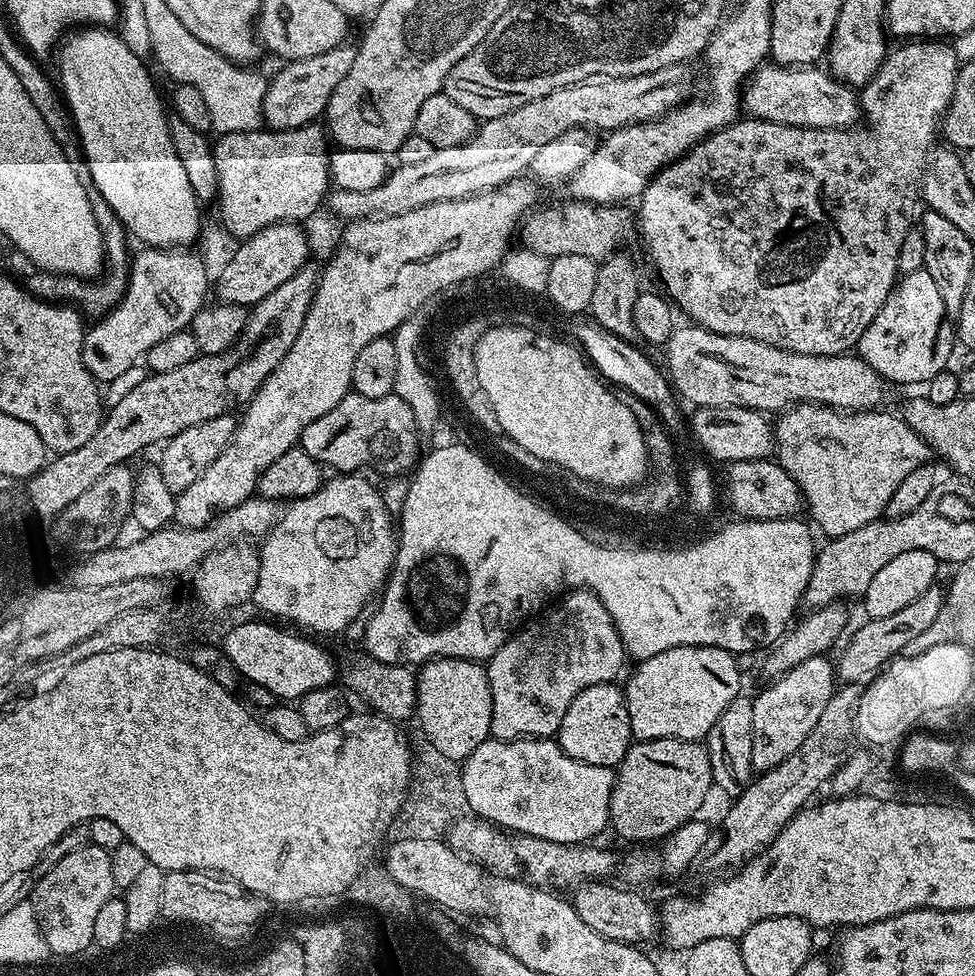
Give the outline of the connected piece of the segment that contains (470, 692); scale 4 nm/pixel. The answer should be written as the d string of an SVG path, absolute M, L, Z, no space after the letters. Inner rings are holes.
M437 656L416 672L416 714L422 736L446 757L463 762L473 750L489 739L492 727L492 695L488 669L483 663L462 658Z

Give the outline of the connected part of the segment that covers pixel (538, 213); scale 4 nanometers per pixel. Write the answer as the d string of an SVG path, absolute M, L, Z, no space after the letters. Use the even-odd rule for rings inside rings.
M573 199L570 204L552 204L549 208L537 207L524 217L518 228L518 240L534 254L555 258L562 254L582 254L582 258L602 261L613 255L628 240L637 235L638 224L628 206L590 204Z

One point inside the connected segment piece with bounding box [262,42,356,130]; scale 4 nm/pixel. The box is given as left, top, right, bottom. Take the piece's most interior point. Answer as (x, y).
(298, 95)

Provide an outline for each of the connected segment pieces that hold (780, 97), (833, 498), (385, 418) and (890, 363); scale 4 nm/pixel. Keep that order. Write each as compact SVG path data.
M775 62L765 63L748 77L742 89L742 108L753 120L778 122L799 128L851 128L862 116L858 107L857 93L849 85L825 71L823 67L785 66Z
M797 404L781 413L774 424L774 459L786 470L786 474L790 474L790 478L794 478L794 482L800 487L800 494L803 503L806 505L806 512L812 515L811 523L817 529L821 528L825 532L825 537L835 538L842 534L850 534L850 530L858 530L862 526L866 526L870 522L881 519L885 515L888 503L894 490L898 490L898 486L902 486L902 481L906 479L906 474L910 474L915 468L925 467L929 463L930 449L924 439L918 434L914 434L914 430L910 430L910 426L906 426L906 422L899 414L888 413L888 410L865 410L863 412L849 412L839 408L829 408L826 404Z
M349 391L330 414L314 418L306 426L299 447L317 464L333 468L331 471L336 474L360 474L365 471L363 468L373 468L384 478L400 478L411 473L421 459L420 436L422 432L416 426L414 414L402 398L395 394L362 398L362 394Z
M919 268L917 272L905 272L897 279L896 287L886 298L882 310L878 310L878 314L874 314L874 322L866 326L858 345L858 355L893 385L924 386L930 378L934 378L934 374L943 372L949 367L948 359L952 356L952 344L954 345L954 332L946 319L941 295L937 293L937 286L926 269Z

